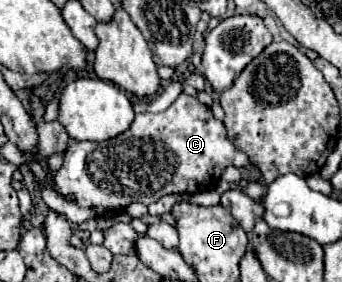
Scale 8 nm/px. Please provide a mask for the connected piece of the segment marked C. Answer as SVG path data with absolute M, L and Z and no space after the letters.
M180 94L164 112L136 114L130 130L122 132L116 138L104 142L72 142L66 148L62 168L54 174L54 190L62 198L70 198L80 208L94 208L96 216L106 218L124 212L124 208L130 206L132 202L152 204L160 200L164 194L176 192L194 194L200 192L202 188L216 186L222 170L228 164L244 168L250 164L250 160L242 152L234 150L234 146L230 146L224 124L212 116L212 110L206 104L198 102L194 96Z

